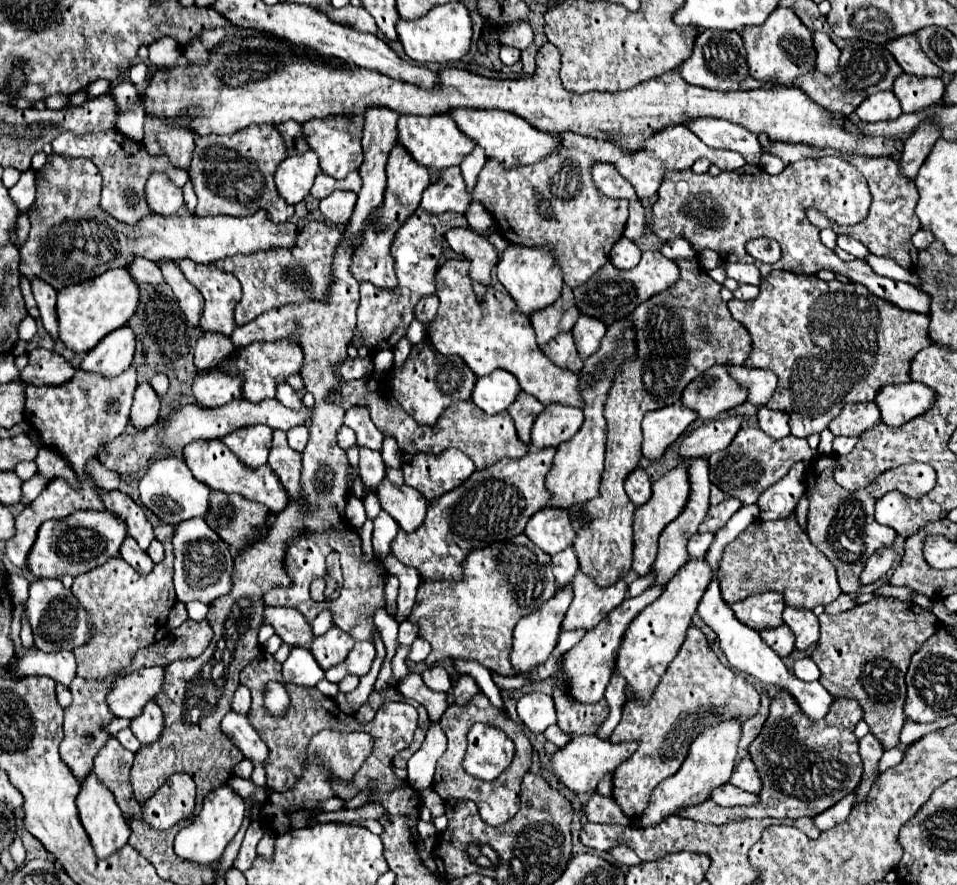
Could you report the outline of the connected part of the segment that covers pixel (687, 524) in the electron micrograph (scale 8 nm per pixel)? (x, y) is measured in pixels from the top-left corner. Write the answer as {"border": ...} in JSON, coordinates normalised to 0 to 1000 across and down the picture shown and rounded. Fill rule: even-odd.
{"border":[[[719,521],[719,534],[721,534],[721,546],[723,546],[723,557],[719,564],[719,571],[715,573],[713,582],[708,582],[690,605],[690,620],[688,620],[688,629],[681,638],[681,647],[683,647],[683,661],[696,661],[704,647],[721,632],[719,623],[717,623],[717,614],[719,609],[729,600],[729,593],[734,591],[738,577],[740,577],[740,559],[742,559],[742,541],[740,541],[740,521]]]}

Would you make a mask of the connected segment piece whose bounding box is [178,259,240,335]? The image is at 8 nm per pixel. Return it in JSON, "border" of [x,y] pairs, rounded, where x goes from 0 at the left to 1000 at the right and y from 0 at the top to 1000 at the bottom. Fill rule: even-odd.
{"border":[[[186,295],[192,313],[211,331],[213,336],[213,351],[209,356],[207,369],[215,376],[232,376],[232,379],[240,379],[247,367],[245,367],[245,347],[251,340],[251,322],[249,315],[242,308],[234,308],[232,304],[228,304],[226,297],[217,297],[217,299],[207,299],[203,295]]]}

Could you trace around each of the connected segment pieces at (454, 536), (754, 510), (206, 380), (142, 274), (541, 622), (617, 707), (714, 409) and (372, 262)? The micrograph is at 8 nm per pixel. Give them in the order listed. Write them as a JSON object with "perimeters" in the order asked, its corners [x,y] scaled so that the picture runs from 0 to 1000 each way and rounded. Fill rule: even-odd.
{"perimeters":[[[[577,505],[554,507],[550,516],[525,516],[514,528],[495,532],[479,553],[447,566],[445,586],[435,600],[424,602],[416,598],[408,616],[410,627],[418,636],[436,643],[442,656],[481,656],[485,632],[491,623],[543,605],[552,586],[571,573],[575,557],[571,557],[568,539],[575,532],[579,510]]],[[[777,571],[777,573],[773,573],[769,580],[767,580],[767,584],[748,602],[748,609],[746,609],[746,614],[744,614],[744,618],[742,618],[742,623],[740,623],[740,627],[738,627],[738,634],[742,636],[742,641],[748,645],[750,643],[750,632],[754,629],[754,620],[759,618],[759,614],[763,614],[763,611],[767,611],[767,607],[771,607],[771,602],[775,602],[782,593],[784,593],[784,589],[788,589],[788,586],[792,586],[792,571]]],[[[224,417],[203,428],[203,446],[211,460],[230,460],[253,449],[255,426],[238,421],[236,417]]],[[[142,290],[140,293],[140,297],[136,297],[136,308],[138,308],[138,313],[146,320],[146,318],[150,318],[150,320],[155,320],[155,322],[169,322],[171,320],[171,313],[169,313],[169,308],[167,308],[167,302],[163,299],[163,297],[159,297],[159,295],[150,295],[148,290]]],[[[598,661],[581,666],[577,677],[573,677],[558,693],[545,697],[545,702],[539,704],[539,708],[537,708],[537,729],[535,729],[535,751],[543,760],[550,760],[556,754],[568,749],[573,745],[573,740],[577,738],[577,733],[581,731],[583,718],[585,718],[587,697],[591,693],[591,688],[596,686],[596,675],[598,675]]],[[[639,763],[639,767],[637,767],[637,772],[635,772],[635,776],[633,776],[633,792],[635,792],[635,797],[637,797],[637,808],[635,808],[635,812],[627,819],[627,824],[625,824],[625,828],[623,831],[627,831],[629,835],[637,835],[637,828],[639,828],[639,824],[646,819],[646,815],[648,815],[648,806],[650,806],[650,797],[654,794],[654,788],[652,788],[652,776],[654,776],[654,767],[650,765],[650,763]]],[[[744,412],[736,424],[725,428],[713,446],[713,455],[738,476],[775,458],[780,451],[782,442],[769,433],[754,412]]],[[[414,164],[408,173],[408,180],[403,186],[403,200],[405,200],[405,209],[401,216],[399,234],[389,238],[389,245],[385,245],[385,254],[378,261],[378,270],[370,284],[370,295],[366,299],[366,308],[374,320],[385,318],[397,327],[410,327],[416,322],[414,308],[412,308],[412,293],[408,290],[408,277],[412,272],[412,263],[424,252],[424,247],[439,232],[441,216],[445,214],[445,209],[449,209],[447,191],[433,184],[431,177],[424,173],[424,168],[418,168],[418,164]]]]}

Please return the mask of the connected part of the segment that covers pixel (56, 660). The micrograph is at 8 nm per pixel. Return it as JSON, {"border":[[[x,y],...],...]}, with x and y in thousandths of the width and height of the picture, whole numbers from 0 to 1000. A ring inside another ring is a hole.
{"border":[[[31,733],[23,742],[17,742],[8,751],[10,763],[29,765],[29,763],[48,763],[59,772],[73,776],[79,765],[79,745],[75,736],[65,738],[44,738],[40,733]]]}

